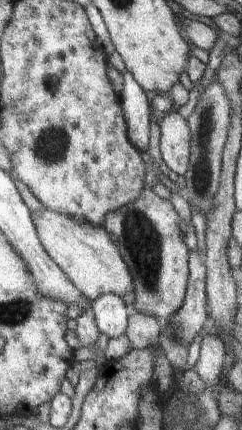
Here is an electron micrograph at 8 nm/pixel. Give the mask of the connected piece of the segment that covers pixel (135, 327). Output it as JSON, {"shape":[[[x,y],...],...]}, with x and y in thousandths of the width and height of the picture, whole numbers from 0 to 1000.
{"shape":[[[529,709],[525,719],[533,723],[533,747],[512,779],[541,800],[545,812],[649,809],[674,749],[574,728],[550,709]]]}

